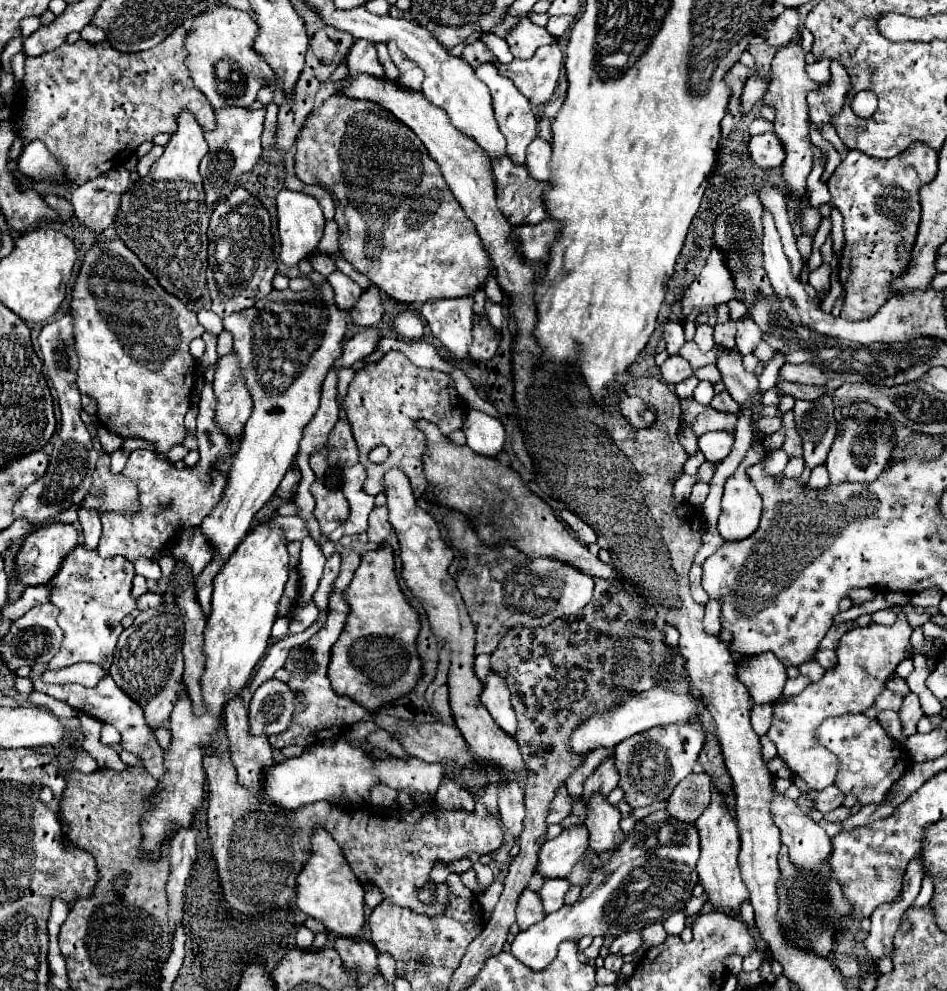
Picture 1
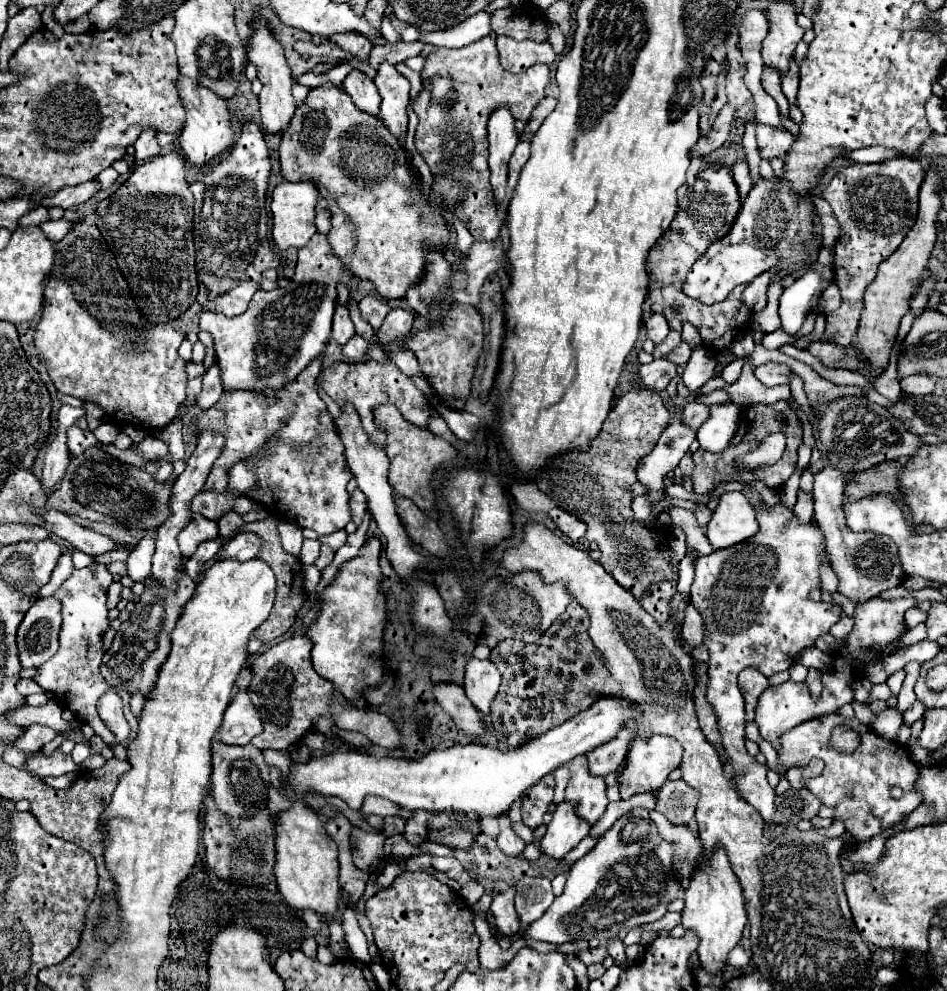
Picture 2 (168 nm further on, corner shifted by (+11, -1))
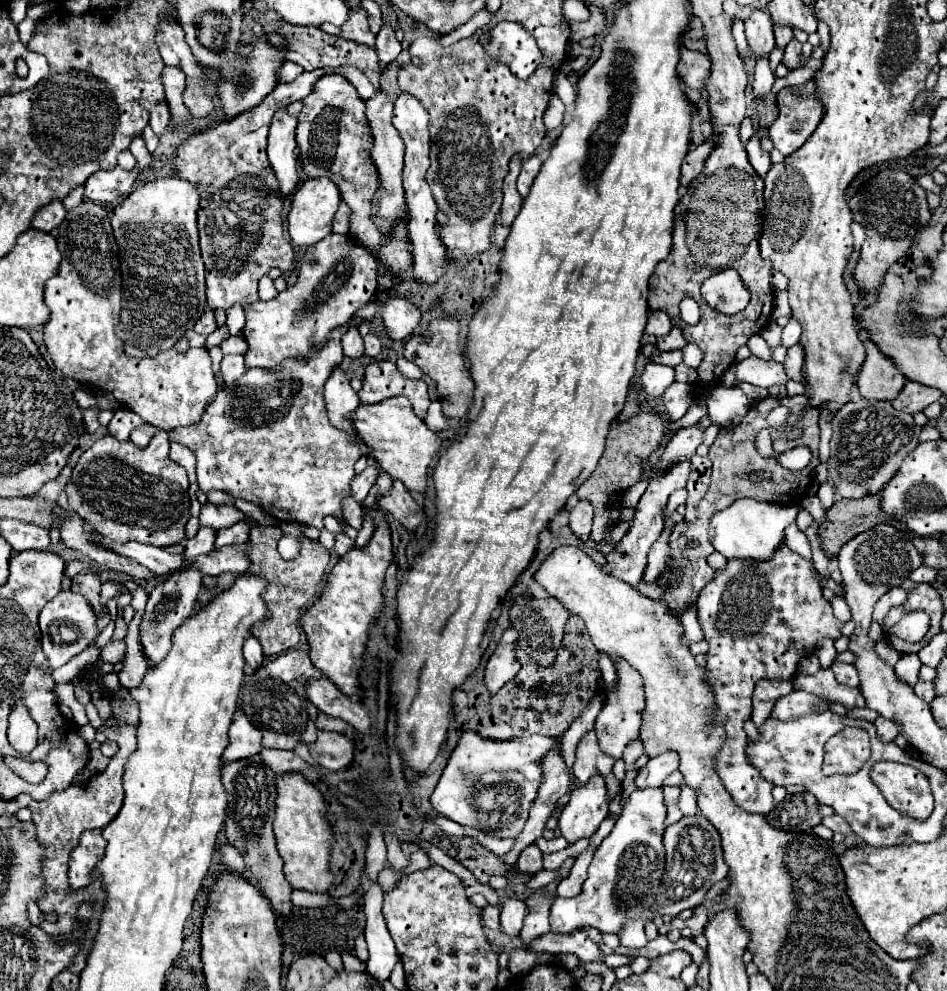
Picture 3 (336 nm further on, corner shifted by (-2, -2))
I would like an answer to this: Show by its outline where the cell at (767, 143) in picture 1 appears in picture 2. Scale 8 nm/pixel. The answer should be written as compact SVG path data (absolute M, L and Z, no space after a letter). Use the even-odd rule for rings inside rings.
M757 124L757 144L759 144L761 158L765 158L765 160L783 158L793 144L793 136L787 130Z

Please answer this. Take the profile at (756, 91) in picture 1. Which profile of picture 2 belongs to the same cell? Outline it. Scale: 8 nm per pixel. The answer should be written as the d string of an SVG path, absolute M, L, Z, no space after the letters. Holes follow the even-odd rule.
M727 104L723 106L723 110L719 112L719 116L715 118L713 126L711 126L711 132L703 138L699 138L695 150L691 156L695 154L701 154L701 156L707 156L709 152L717 150L721 144L725 144L725 140L729 138L729 132L731 132L731 124L735 120L735 108L733 104Z

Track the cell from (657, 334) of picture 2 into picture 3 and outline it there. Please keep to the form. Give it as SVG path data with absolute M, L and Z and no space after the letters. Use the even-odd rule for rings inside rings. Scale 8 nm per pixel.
M648 311L648 323L646 323L646 333L662 337L672 329L670 317L664 311Z

